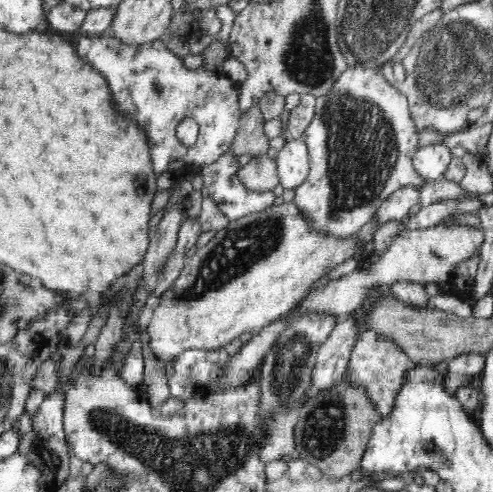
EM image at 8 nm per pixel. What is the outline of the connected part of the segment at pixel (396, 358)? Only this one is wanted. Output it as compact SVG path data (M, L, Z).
M375 330L361 332L350 352L350 363L345 373L346 382L354 384L354 387L364 387L372 403L378 408L378 413L385 417L394 410L398 392L401 392L402 384L406 383L406 372L412 370L414 364L410 356L389 336Z

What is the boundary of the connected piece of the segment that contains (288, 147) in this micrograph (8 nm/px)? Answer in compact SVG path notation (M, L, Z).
M288 138L277 159L279 184L284 189L296 189L304 184L309 173L308 147L302 138Z

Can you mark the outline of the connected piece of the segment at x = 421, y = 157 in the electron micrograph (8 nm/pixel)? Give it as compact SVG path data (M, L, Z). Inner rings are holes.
M443 143L422 145L415 152L412 164L423 180L435 181L444 176L452 157L450 148Z

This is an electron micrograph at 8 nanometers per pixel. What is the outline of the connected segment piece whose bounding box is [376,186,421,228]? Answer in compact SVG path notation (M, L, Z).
M400 188L394 192L376 212L380 226L384 226L386 222L403 222L410 212L410 208L419 204L421 190L419 188Z

